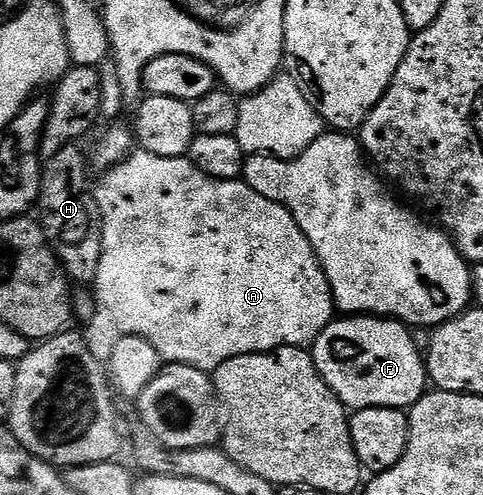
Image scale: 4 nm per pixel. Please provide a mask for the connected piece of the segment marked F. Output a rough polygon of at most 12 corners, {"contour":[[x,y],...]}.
{"contour":[[335,318],[312,345],[347,409],[409,410],[428,391],[415,333]]}

